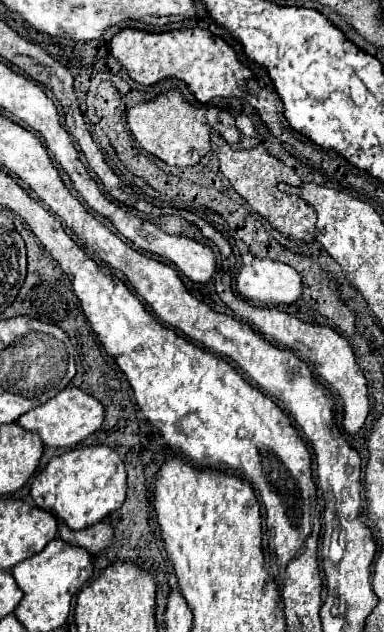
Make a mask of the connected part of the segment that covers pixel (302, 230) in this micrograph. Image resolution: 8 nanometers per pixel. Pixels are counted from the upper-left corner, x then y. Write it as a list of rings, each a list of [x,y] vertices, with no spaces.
[[[210,131],[210,133],[212,133],[210,135],[212,143],[216,145],[220,171],[234,171],[234,173],[226,173],[226,177],[232,181],[232,187],[250,203],[252,211],[266,217],[272,223],[272,227],[280,229],[282,233],[286,233],[294,239],[314,241],[314,223],[316,223],[314,209],[306,201],[298,199],[296,195],[290,195],[290,193],[284,193],[278,189],[280,181],[286,181],[288,185],[300,185],[302,181],[296,175],[296,171],[286,167],[278,157],[268,153],[260,145],[246,149],[246,151],[238,151],[238,149],[232,149],[232,145],[226,143],[222,139],[222,135],[218,135],[218,131]]]

